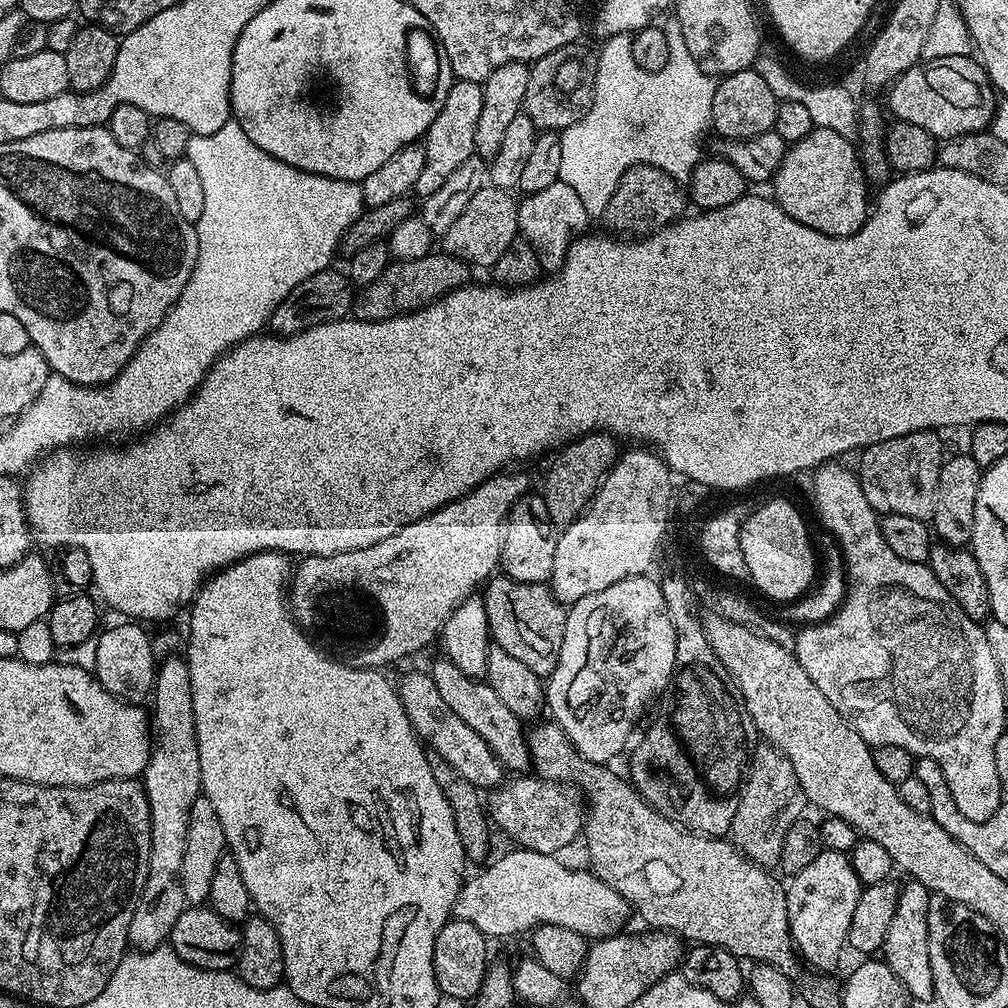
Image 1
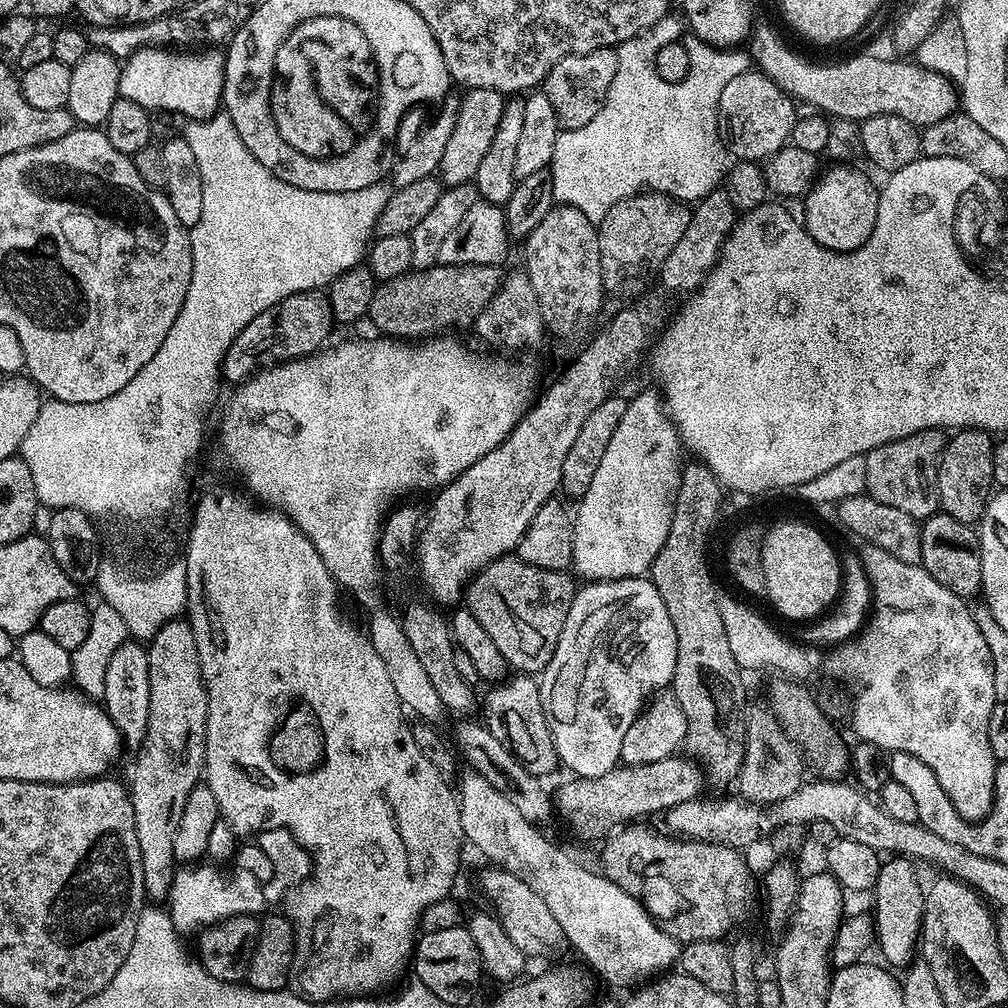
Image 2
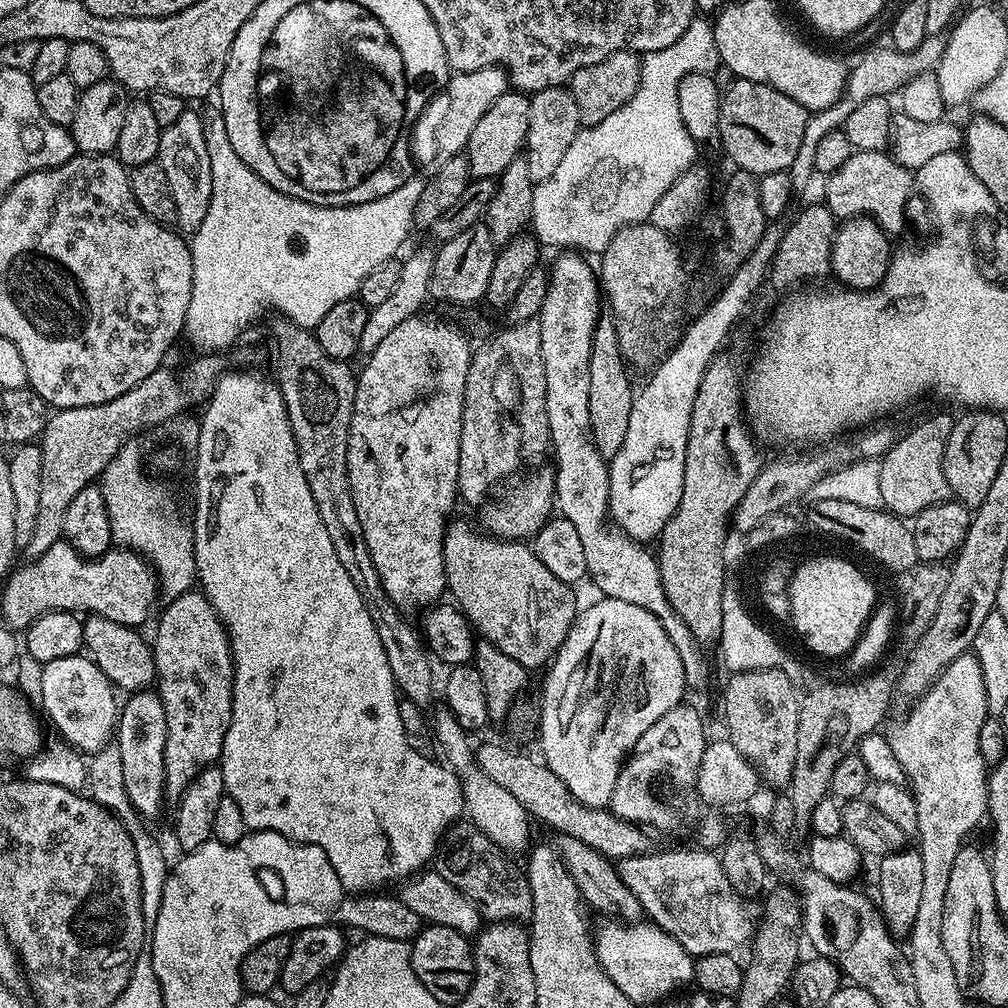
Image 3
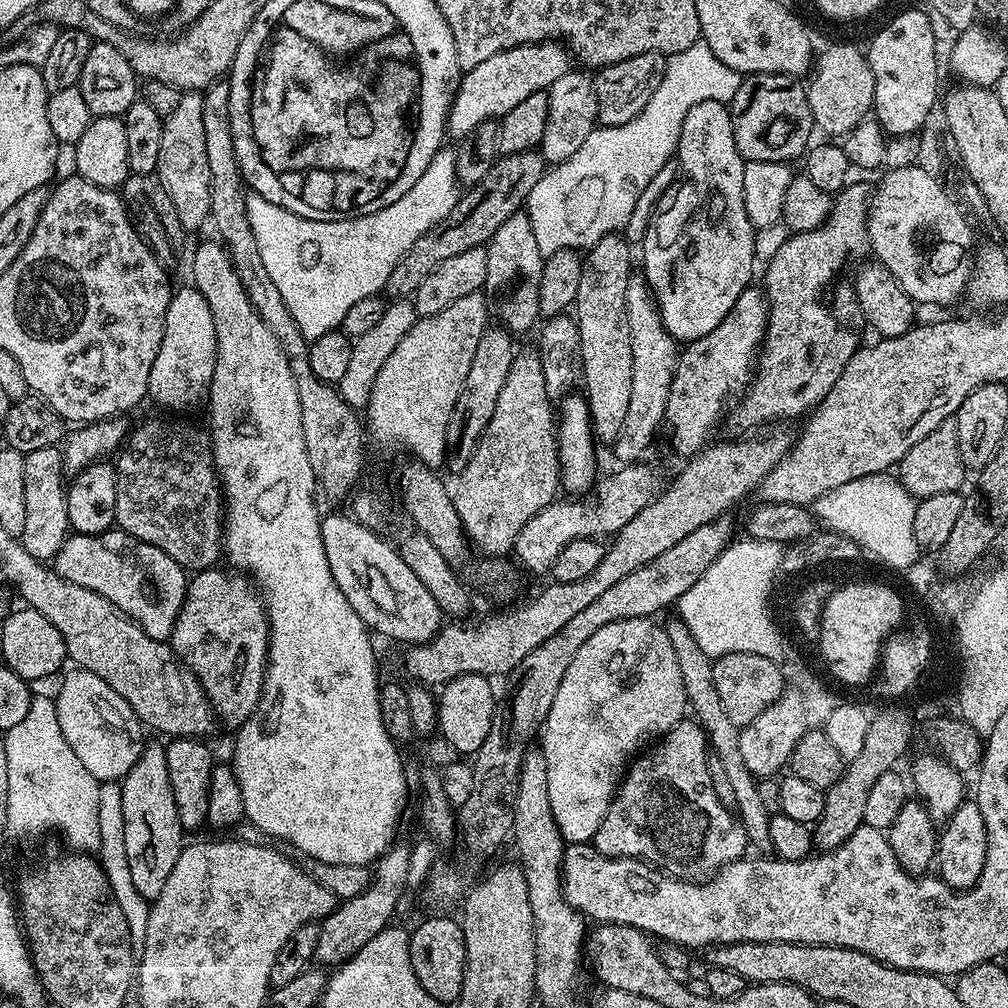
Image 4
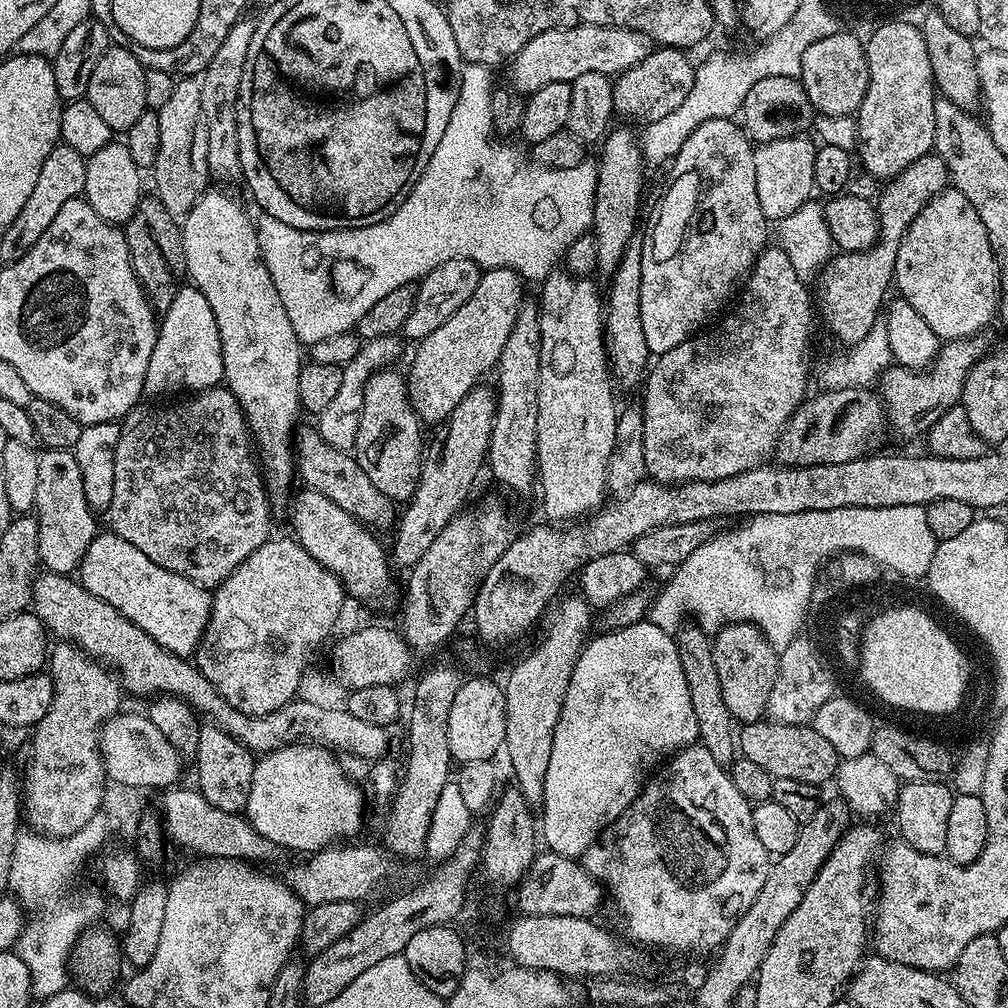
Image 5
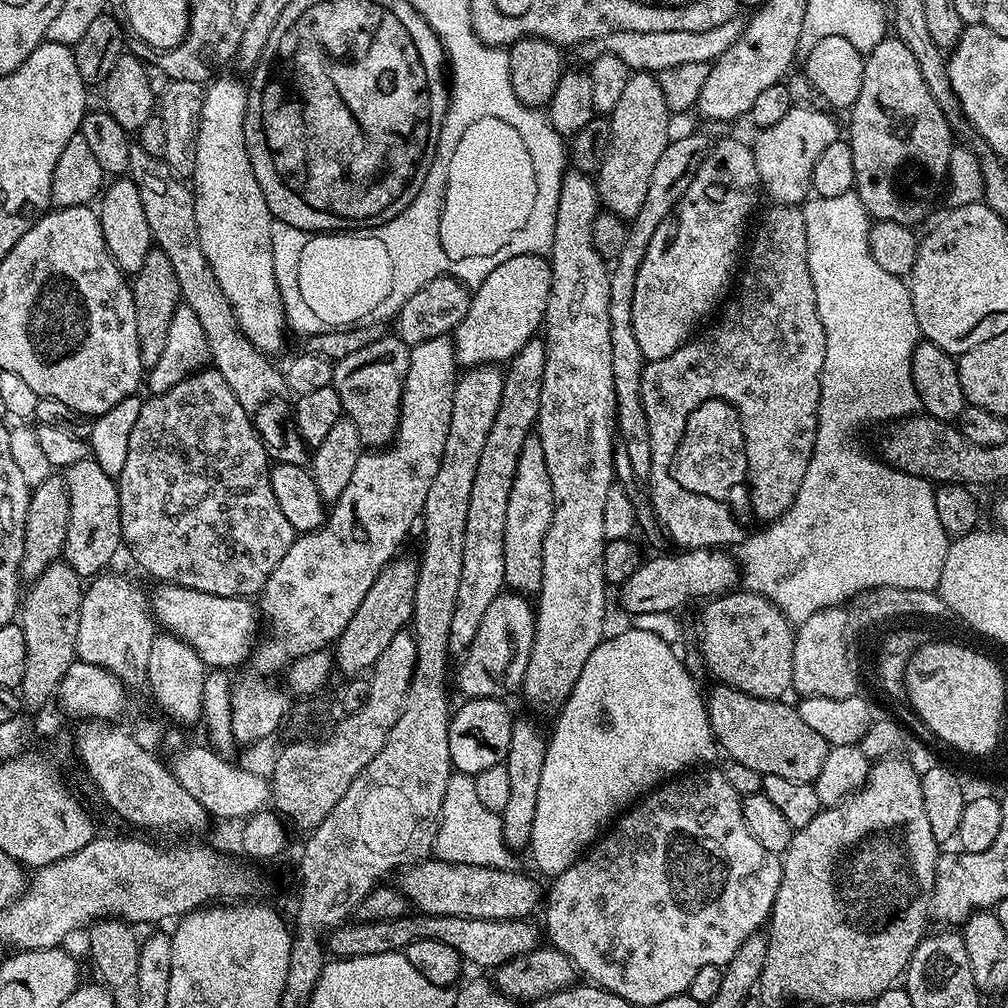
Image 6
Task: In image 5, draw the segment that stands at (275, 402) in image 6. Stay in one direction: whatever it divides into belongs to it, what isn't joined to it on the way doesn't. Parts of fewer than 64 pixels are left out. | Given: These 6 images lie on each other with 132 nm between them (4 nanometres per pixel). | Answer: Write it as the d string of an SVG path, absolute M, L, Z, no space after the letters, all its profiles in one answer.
M300 426L295 429L294 472L299 479L300 476L304 479L303 487L330 498L334 506L342 506L346 514L355 516L361 524L371 526L373 529L393 527L398 516L397 505L389 496L382 494L382 490L374 486L374 482L370 482L366 470L358 466L355 455L330 446L330 442L322 438L319 427L303 428Z

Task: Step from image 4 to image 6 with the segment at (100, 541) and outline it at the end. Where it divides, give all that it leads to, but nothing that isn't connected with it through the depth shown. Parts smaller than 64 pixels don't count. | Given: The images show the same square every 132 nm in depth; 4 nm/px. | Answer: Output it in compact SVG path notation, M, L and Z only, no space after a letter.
M161 583L152 596L150 592L150 611L165 633L187 642L209 669L232 670L235 664L243 665L257 643L258 608L251 599L242 596L202 594L202 590Z

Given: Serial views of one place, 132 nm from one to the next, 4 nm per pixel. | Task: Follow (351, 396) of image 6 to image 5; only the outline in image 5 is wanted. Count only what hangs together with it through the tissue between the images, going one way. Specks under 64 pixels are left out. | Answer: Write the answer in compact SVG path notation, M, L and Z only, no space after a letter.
M389 366L382 372L375 372L366 382L354 455L358 466L366 470L370 482L374 482L374 486L378 486L382 494L386 494L394 502L407 502L416 493L420 469L424 467L426 440L420 437L422 421L408 398L405 373L395 372L396 370Z

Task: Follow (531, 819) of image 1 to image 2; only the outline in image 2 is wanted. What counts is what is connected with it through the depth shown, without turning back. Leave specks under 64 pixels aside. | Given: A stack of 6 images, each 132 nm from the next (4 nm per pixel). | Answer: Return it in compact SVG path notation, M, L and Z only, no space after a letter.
M677 754L667 756L666 759L659 760L653 764L617 766L611 772L602 774L593 780L572 778L569 781L569 784L562 785L560 793L554 796L555 811L578 835L588 836L591 832L598 831L600 824L606 823L607 820L612 824L616 824L615 826L620 826L625 822L639 821L636 820L639 816L648 816L651 812L667 813L669 809L678 806L680 803L697 799L701 795L700 787L706 784L706 776L697 761Z

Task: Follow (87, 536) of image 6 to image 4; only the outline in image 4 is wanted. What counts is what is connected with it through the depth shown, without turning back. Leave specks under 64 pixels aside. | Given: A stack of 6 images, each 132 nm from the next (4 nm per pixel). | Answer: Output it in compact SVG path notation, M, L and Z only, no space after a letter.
M59 447L30 450L24 453L24 461L26 462L26 530L22 530L19 538L22 546L26 546L26 554L34 554L34 558L52 562L70 535L68 518L70 501L66 487L64 454Z

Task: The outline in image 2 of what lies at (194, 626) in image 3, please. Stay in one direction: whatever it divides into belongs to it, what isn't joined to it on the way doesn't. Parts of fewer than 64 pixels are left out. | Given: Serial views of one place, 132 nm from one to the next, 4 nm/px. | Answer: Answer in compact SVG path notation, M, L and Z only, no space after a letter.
M177 618L172 620L147 645L148 665L150 666L150 718L148 719L148 733L142 745L140 758L136 762L136 769L132 772L132 784L130 783L130 795L132 805L136 811L136 829L138 830L138 844L142 850L142 874L144 875L144 891L153 901L164 902L169 899L172 883L178 871L178 861L175 854L174 840L178 834L180 823L182 822L182 812L186 810L186 800L190 798L190 790L194 790L196 785L201 783L204 776L204 755L206 754L206 726L208 725L208 685L204 683L203 668L200 665L200 654L198 642L192 633L191 623L187 619Z

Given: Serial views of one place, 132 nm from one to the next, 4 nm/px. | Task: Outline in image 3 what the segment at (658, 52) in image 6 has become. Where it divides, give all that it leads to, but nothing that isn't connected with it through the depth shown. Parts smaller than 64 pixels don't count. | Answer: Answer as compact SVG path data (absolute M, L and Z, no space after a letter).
M497 66L483 68L482 70L470 70L469 72L452 72L448 77L446 93L448 92L448 105L444 108L444 117L436 128L436 153L428 164L429 173L442 170L450 158L461 155L468 147L468 139L482 119L482 114L502 98L504 92L509 91L510 77L505 69Z

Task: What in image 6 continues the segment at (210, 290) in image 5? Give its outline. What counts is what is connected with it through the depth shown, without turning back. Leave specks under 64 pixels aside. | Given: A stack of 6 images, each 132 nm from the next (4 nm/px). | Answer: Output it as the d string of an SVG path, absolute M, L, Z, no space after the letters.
M223 76L213 79L207 85L200 128L196 132L196 169L193 170L191 179L196 180L194 192L198 240L202 242L206 262L210 262L210 270L214 270L214 278L218 278L218 286L222 286L222 294L226 294L238 318L242 334L246 334L246 338L250 338L261 352L273 354L272 352L280 352L284 348L284 316L286 320L286 306L274 278L274 254L270 238L274 217L270 206L266 206L266 194L262 194L262 186L258 186L258 178L254 176L254 166L250 164L246 146L244 115L248 109L248 90L245 81Z

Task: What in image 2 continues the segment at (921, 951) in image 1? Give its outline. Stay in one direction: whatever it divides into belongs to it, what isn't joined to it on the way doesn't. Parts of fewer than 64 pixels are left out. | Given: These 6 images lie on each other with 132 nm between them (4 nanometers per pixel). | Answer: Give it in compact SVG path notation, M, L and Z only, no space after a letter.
M888 858L880 865L880 877L874 889L876 908L880 918L875 921L875 943L884 955L883 963L889 969L907 969L917 959L918 945L924 926L925 885L920 885L917 865L908 858Z

